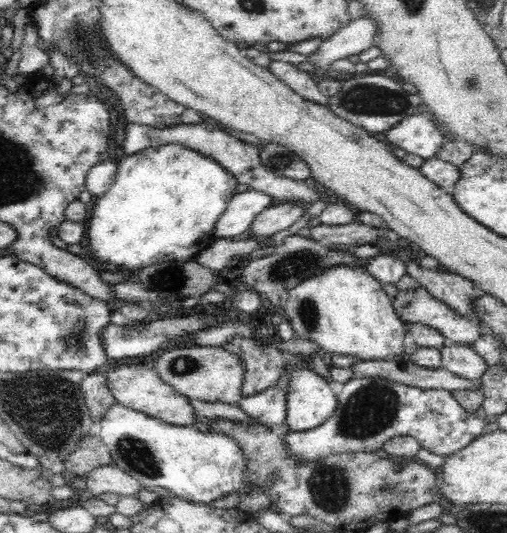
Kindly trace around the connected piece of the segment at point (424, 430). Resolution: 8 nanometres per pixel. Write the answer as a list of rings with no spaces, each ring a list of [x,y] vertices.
[[[353,377],[345,382],[339,393],[339,406],[323,424],[311,430],[289,431],[283,435],[291,455],[299,461],[326,457],[331,453],[346,453],[347,451],[371,451],[374,453],[382,448],[384,442],[395,438],[395,435],[407,435],[416,438],[419,444],[439,456],[448,457],[469,446],[475,438],[487,432],[486,421],[477,418],[473,413],[467,412],[454,394],[445,389],[422,389],[409,386],[399,381],[389,381],[383,377]]]

